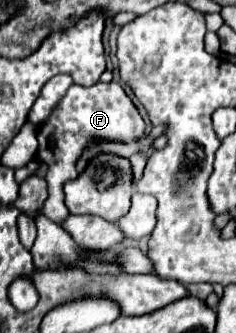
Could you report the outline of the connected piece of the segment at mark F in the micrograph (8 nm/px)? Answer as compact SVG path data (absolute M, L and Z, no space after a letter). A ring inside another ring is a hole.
M96 83L92 87L80 87L72 85L58 107L54 109L54 115L46 119L42 125L38 125L38 151L36 159L40 163L48 165L46 171L46 183L48 183L48 199L44 203L44 215L52 219L54 223L60 223L68 217L68 209L64 205L64 183L70 179L76 179L76 161L84 153L86 147L98 141L116 141L116 143L132 143L142 139L146 133L146 123L140 117L138 109L134 107L132 99L124 93L122 85L112 83Z

